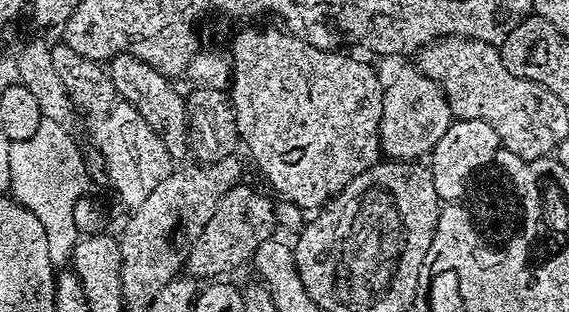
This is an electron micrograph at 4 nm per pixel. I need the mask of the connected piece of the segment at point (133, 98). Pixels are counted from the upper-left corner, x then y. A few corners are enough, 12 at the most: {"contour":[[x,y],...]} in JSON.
{"contour":[[131,55],[109,60],[119,96],[161,135],[171,160],[192,151],[188,103]]}

